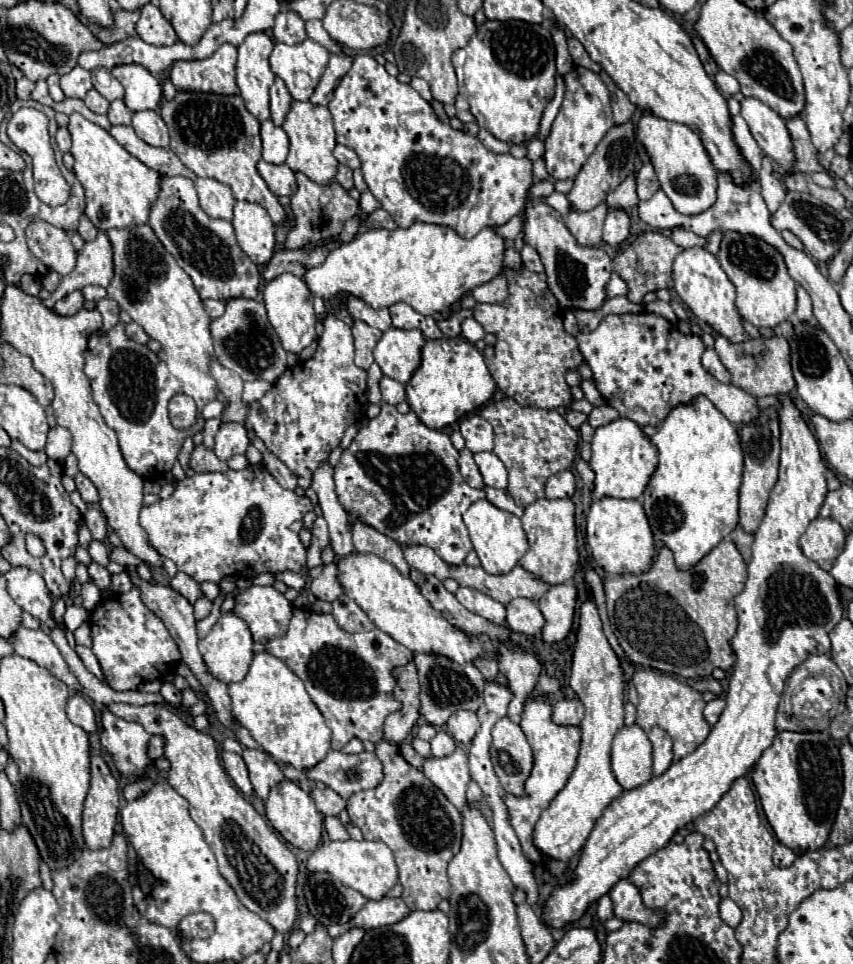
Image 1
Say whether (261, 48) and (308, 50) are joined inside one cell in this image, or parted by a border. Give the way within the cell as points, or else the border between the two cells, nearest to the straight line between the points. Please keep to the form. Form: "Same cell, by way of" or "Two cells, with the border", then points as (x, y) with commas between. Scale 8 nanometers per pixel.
Two cells, with the border (275, 41), (274, 49), (271, 53), (269, 61), (271, 64), (271, 69), (273, 70), (273, 73), (276, 76)

